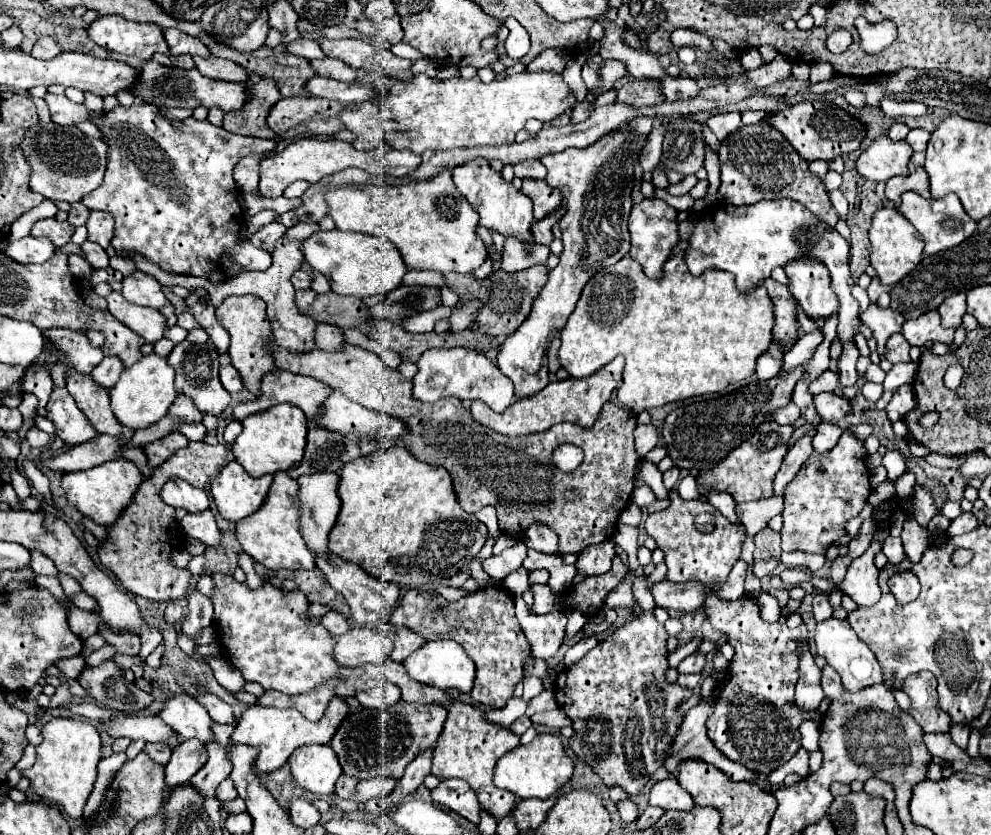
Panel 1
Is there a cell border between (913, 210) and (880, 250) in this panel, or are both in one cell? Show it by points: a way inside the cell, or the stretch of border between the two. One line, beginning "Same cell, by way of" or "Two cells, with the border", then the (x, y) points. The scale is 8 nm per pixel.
Two cells, with the border (896, 207), (897, 211), (903, 217), (906, 217), (911, 222), (911, 225), (923, 236), (925, 255)

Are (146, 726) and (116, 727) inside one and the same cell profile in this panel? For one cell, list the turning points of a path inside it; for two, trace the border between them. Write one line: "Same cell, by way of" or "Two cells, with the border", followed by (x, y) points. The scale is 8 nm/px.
Same cell, by way of (131, 730)

